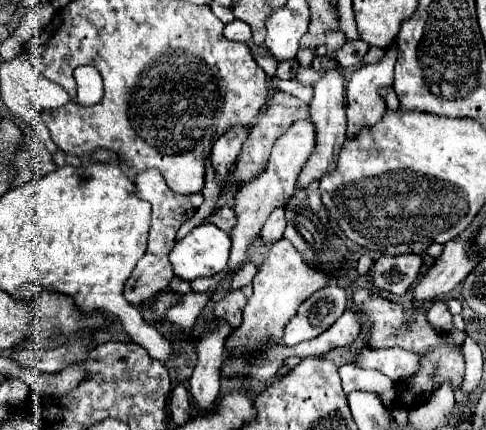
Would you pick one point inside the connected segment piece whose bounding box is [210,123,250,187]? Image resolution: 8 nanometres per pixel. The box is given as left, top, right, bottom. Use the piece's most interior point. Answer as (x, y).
(226, 149)

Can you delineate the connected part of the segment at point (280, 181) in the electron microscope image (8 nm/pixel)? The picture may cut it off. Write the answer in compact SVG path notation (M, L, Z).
M300 121L294 123L286 135L282 135L274 149L272 149L272 157L268 161L268 167L264 169L264 173L260 173L256 179L252 179L248 185L240 187L240 191L234 197L234 213L236 213L236 225L230 231L230 239L232 239L232 249L230 249L230 259L228 259L228 267L220 273L220 275L212 275L212 277L200 277L194 279L192 291L194 293L214 293L220 285L222 279L226 279L230 273L234 273L236 269L240 269L246 263L246 253L252 247L254 239L260 235L266 219L270 217L270 213L278 207L284 207L288 203L288 199L292 197L294 189L296 189L296 179L298 173L302 169L302 165L308 161L308 157L312 155L312 147L316 143L316 133L312 127L312 121Z

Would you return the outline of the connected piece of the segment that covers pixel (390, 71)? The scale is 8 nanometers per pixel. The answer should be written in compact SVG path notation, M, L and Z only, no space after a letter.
M396 45L388 47L388 53L384 55L382 61L378 61L374 65L362 65L362 67L358 67L352 73L352 77L350 77L348 85L346 85L346 119L348 119L346 137L348 139L358 135L364 127L376 125L382 119L382 115L386 113L384 99L378 95L378 87L392 85L392 79L394 79L394 59L396 59Z

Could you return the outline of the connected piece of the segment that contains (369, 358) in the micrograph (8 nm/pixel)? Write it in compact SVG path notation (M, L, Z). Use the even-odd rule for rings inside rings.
M390 347L390 349L360 349L352 361L362 369L376 369L388 375L394 383L402 383L404 379L412 377L420 367L420 355Z

